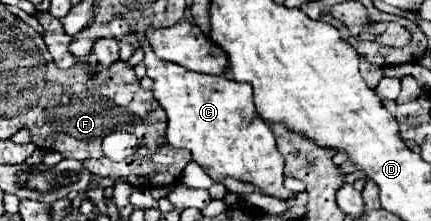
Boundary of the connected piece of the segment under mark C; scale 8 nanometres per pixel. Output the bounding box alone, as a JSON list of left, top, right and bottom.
[139,39,295,201]

